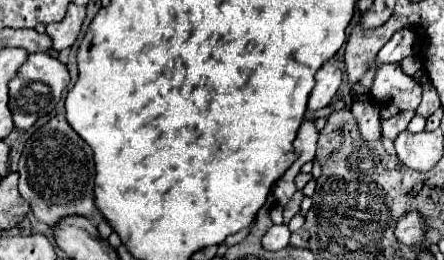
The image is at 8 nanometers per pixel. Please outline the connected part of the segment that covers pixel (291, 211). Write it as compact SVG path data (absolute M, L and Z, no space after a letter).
M298 190L298 192L294 192L294 196L290 198L290 202L284 206L284 224L288 224L288 222L294 218L294 214L300 210L302 198L304 198L304 194Z

